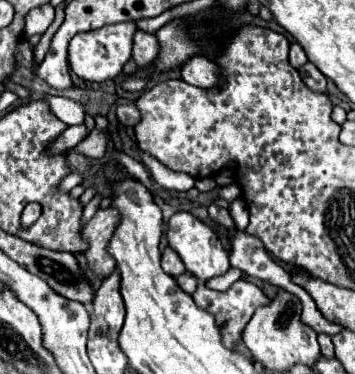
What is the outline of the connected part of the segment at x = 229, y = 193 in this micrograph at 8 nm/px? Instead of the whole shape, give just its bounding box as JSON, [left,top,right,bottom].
[217,182,241,202]

